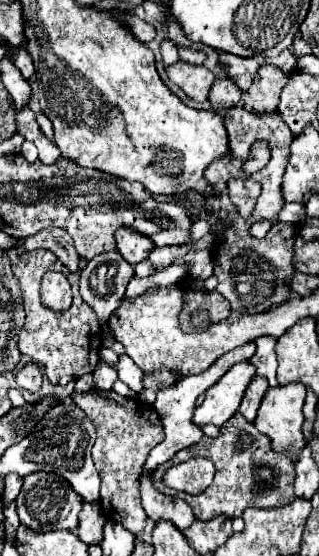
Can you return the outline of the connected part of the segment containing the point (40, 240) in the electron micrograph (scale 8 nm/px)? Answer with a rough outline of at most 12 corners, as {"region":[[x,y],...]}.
{"region":[[47,228],[23,238],[25,250],[47,248],[71,272],[79,256],[63,228]]}

